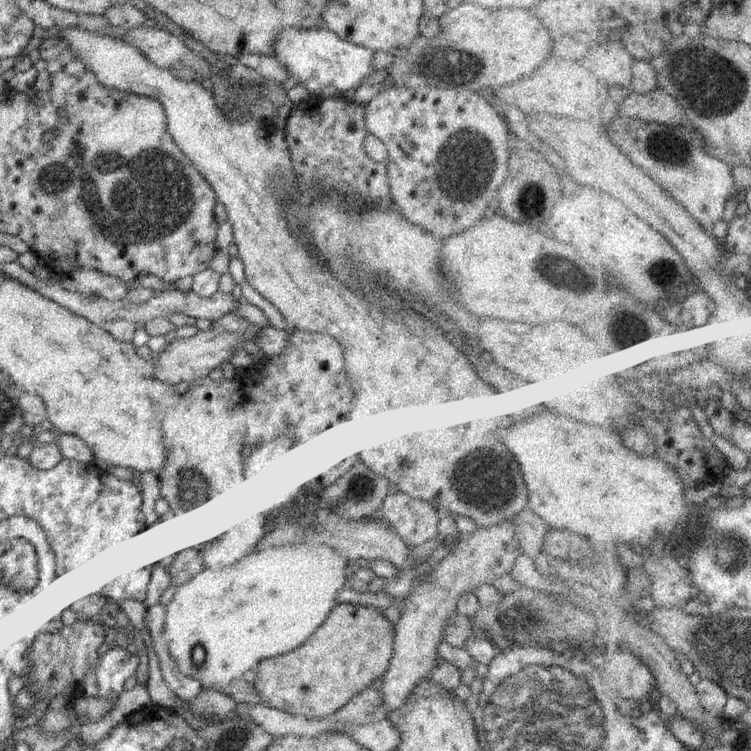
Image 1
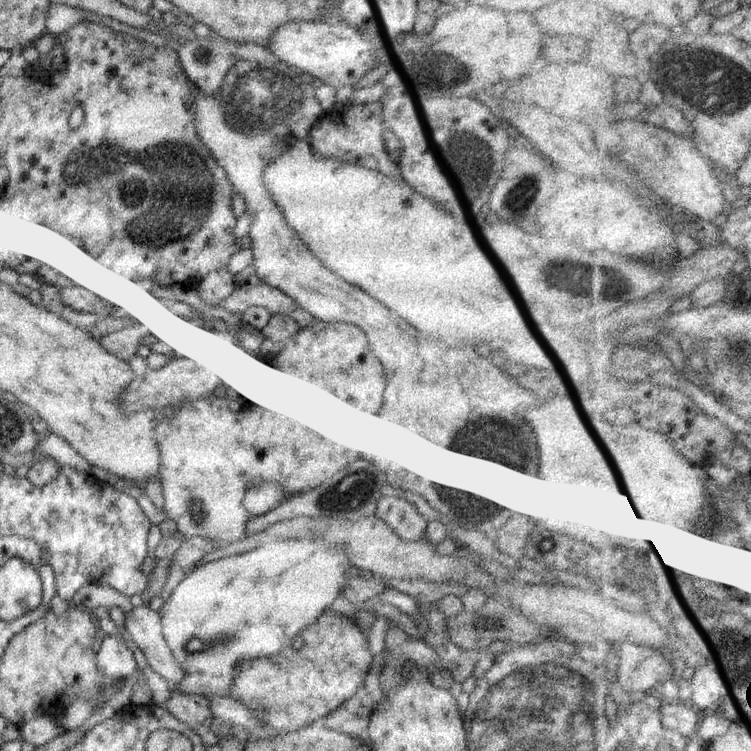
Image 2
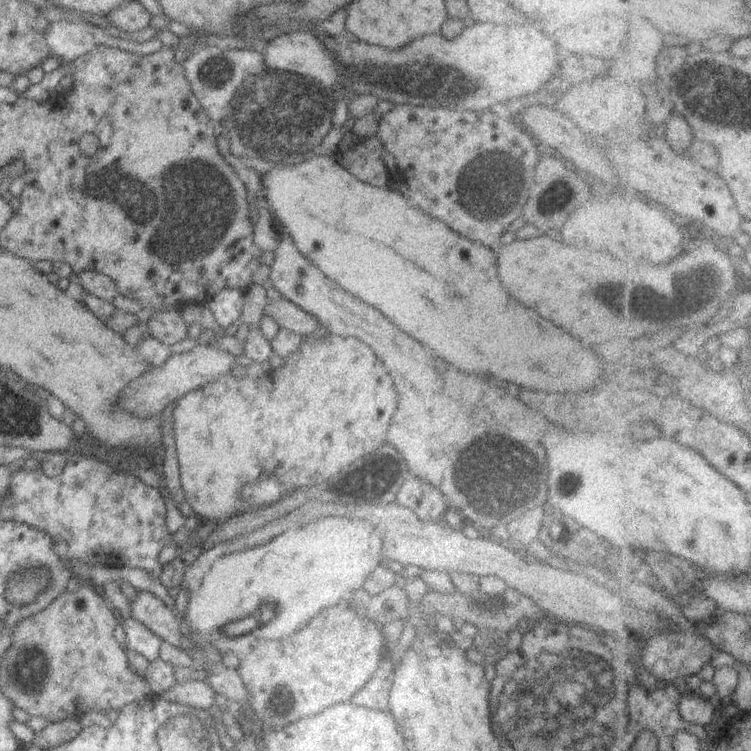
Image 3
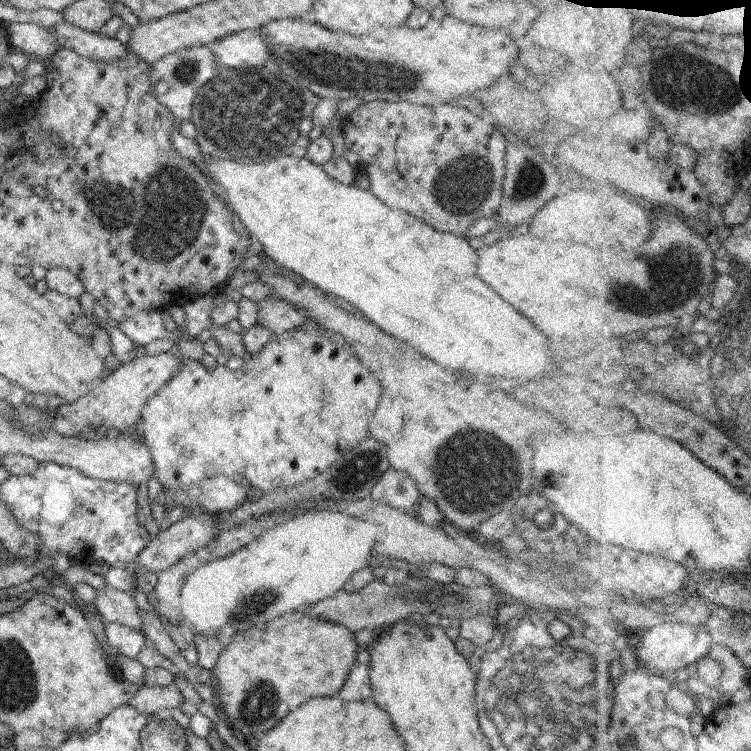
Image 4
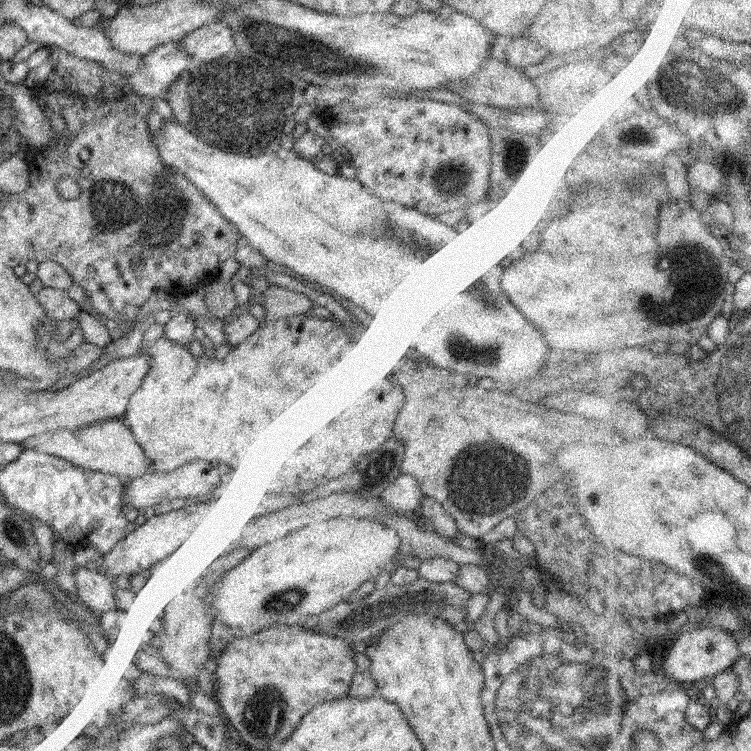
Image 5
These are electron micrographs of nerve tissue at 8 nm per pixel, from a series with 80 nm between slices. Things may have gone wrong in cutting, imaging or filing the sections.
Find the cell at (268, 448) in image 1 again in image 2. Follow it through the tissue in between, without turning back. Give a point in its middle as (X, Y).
(259, 499)

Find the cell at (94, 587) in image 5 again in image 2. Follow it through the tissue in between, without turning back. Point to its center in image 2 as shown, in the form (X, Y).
(143, 625)

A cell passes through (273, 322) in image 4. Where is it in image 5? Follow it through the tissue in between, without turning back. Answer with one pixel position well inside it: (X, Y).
(278, 304)

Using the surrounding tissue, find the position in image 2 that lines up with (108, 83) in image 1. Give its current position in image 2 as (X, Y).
(130, 71)

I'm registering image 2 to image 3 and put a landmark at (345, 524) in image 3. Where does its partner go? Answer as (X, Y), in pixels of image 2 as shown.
(323, 538)

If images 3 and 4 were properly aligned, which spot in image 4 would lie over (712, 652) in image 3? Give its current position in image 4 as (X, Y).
(693, 645)

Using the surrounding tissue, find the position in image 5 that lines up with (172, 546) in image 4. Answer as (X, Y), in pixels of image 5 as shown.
(160, 536)

